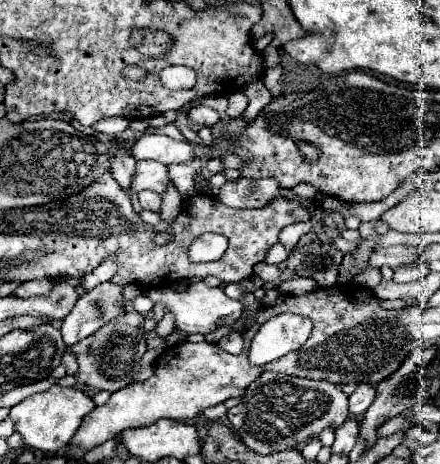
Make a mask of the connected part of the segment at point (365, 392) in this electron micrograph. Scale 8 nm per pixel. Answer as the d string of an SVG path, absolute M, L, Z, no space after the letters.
M368 382L358 384L354 394L350 394L350 414L354 414L354 416L364 414L370 408L370 404L374 402L374 396L376 396L374 384L368 384Z

